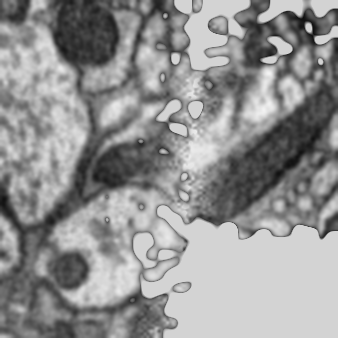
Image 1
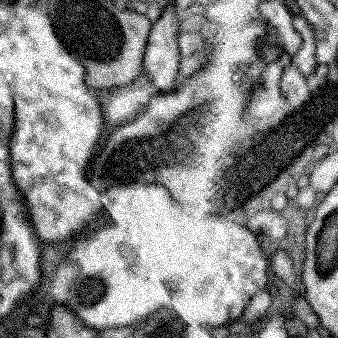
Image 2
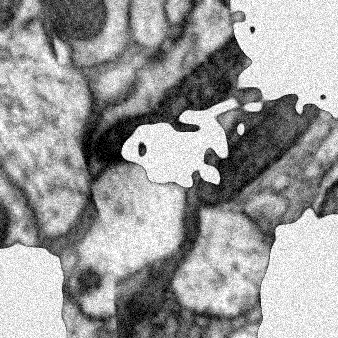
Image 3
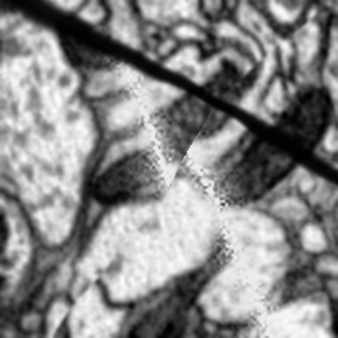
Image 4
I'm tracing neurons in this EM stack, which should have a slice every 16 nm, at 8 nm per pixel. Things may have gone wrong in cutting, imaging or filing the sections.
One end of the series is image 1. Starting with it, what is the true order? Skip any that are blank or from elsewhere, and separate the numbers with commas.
1, 2, 3, 4

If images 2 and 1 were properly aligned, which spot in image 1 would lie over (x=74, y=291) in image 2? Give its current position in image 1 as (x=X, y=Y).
(x=54, y=270)

